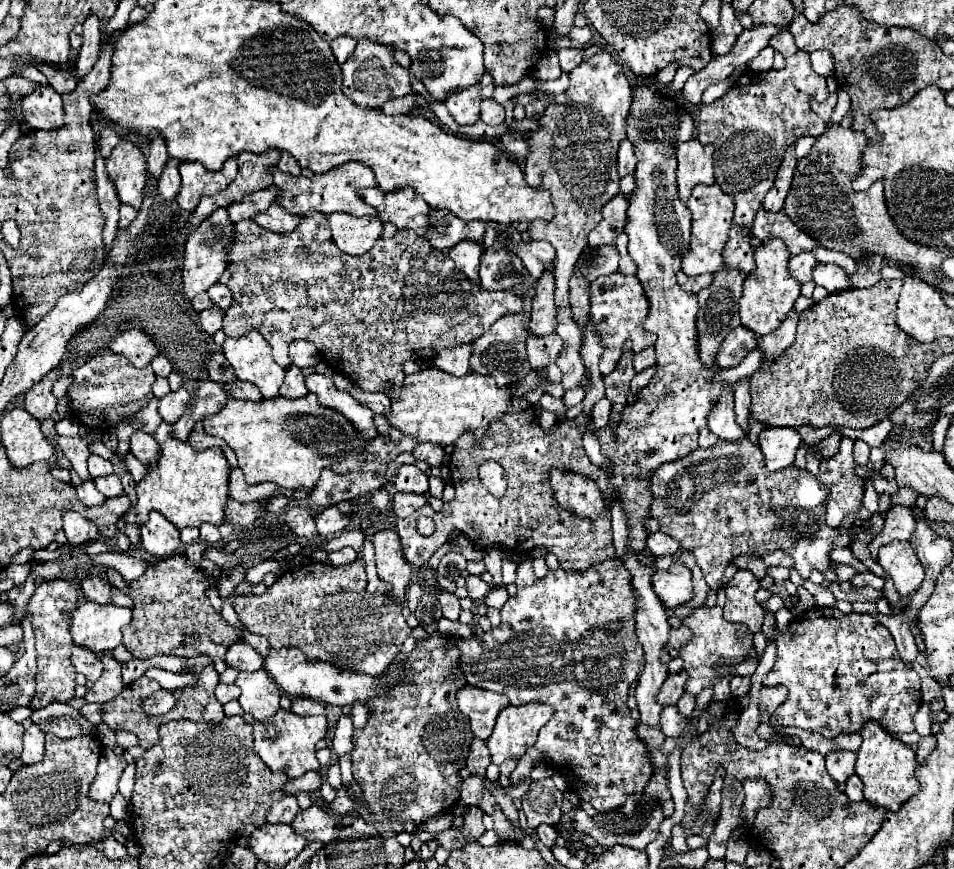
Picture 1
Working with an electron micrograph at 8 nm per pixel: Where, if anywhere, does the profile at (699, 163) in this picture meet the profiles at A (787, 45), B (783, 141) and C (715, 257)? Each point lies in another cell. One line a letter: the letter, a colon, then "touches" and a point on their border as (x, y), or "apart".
A: apart
B: touches (712, 156)
C: touches (697, 185)

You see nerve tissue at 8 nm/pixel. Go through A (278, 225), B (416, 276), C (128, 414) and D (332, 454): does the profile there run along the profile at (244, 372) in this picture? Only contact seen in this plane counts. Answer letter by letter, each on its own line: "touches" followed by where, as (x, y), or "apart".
A: apart
B: touches (266, 341)
C: apart
D: touches (270, 398)

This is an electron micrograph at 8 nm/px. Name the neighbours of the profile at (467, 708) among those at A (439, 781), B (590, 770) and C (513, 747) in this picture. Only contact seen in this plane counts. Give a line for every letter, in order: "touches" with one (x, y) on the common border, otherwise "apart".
A: touches (461, 711)
B: touches (491, 690)
C: touches (495, 721)

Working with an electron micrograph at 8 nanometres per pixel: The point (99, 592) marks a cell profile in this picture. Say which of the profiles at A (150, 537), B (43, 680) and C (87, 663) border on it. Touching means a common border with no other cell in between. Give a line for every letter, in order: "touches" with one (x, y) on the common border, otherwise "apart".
A: apart
B: touches (79, 592)
C: apart

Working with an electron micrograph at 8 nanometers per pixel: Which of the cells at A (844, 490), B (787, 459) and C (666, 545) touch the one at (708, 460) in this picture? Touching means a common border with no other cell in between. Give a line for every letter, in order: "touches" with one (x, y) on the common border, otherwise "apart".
A: touches (825, 503)
B: touches (766, 465)
C: touches (673, 537)

